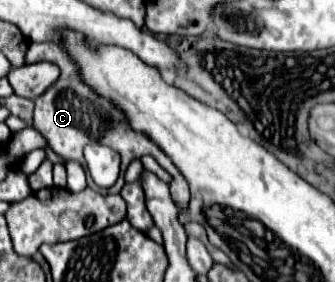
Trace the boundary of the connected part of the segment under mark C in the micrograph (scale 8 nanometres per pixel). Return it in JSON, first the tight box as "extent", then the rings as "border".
{"extent":[30,42,188,206],"border":[[[32,42],[30,44],[30,62],[38,62],[38,60],[48,60],[54,62],[60,68],[60,78],[50,86],[50,90],[46,90],[42,96],[36,98],[36,108],[34,108],[34,128],[48,140],[50,148],[60,154],[64,160],[78,160],[80,164],[84,164],[84,156],[82,150],[86,144],[90,144],[92,140],[110,146],[112,150],[116,150],[120,154],[120,178],[116,180],[116,184],[112,188],[98,188],[94,184],[94,180],[88,176],[88,186],[96,192],[112,192],[118,194],[124,186],[124,172],[128,168],[128,164],[144,154],[152,154],[162,168],[166,168],[172,174],[172,182],[170,182],[170,192],[172,192],[172,200],[178,206],[188,206],[188,184],[182,178],[182,174],[172,166],[170,158],[166,154],[162,154],[162,150],[148,138],[142,136],[140,132],[134,132],[126,120],[122,118],[122,112],[118,112],[118,108],[114,108],[112,104],[108,104],[108,100],[102,100],[100,96],[96,96],[90,88],[86,88],[80,82],[80,76],[76,72],[74,62],[70,62],[70,58],[66,56],[64,50],[58,50],[56,44],[52,42]]]}

